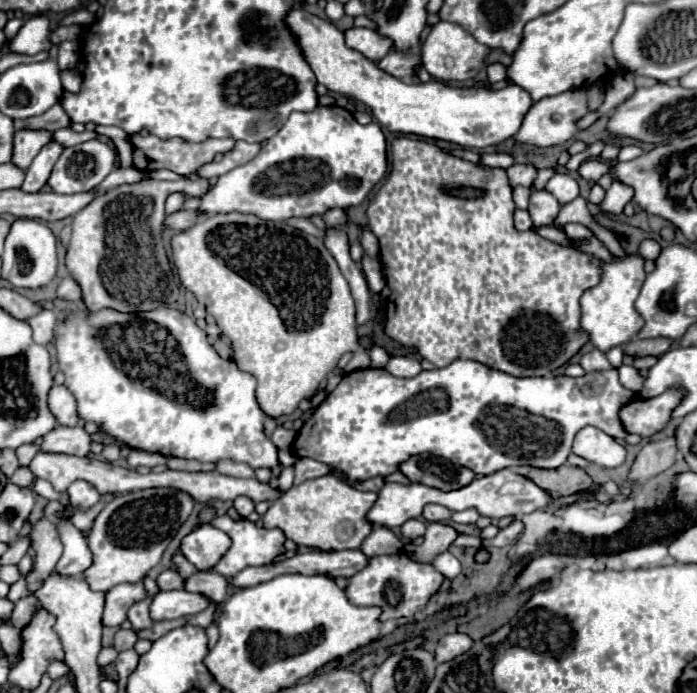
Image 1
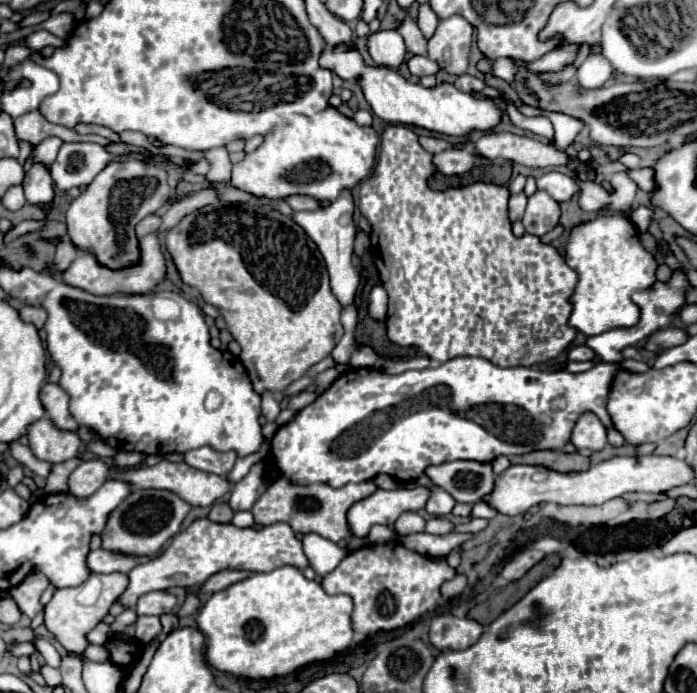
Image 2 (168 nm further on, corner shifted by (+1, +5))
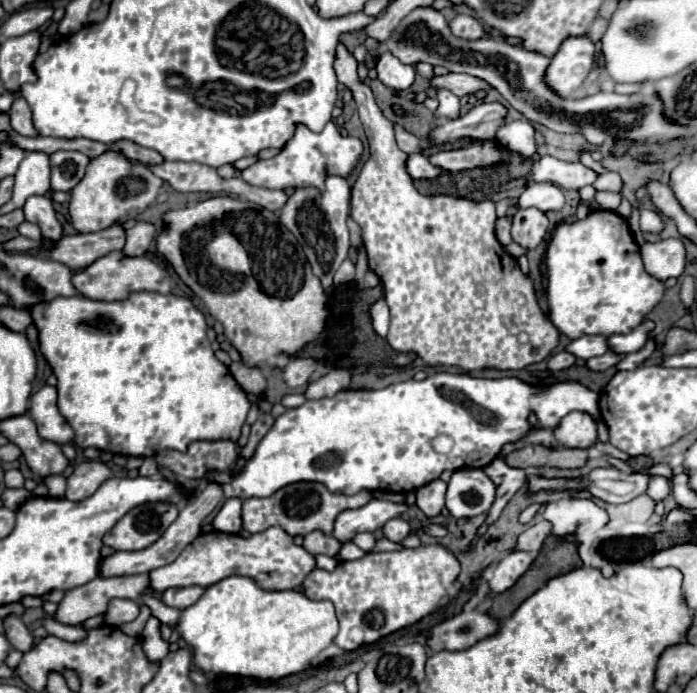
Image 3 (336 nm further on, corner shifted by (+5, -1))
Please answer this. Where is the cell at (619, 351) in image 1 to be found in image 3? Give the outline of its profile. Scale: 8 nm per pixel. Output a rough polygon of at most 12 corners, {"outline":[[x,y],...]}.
{"outline":[[583,335],[565,351],[579,359],[603,355],[605,337]]}

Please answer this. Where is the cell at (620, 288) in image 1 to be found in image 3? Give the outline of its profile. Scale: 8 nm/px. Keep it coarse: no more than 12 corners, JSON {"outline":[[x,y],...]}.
{"outline":[[615,211],[559,223],[549,319],[569,339],[633,331],[661,301]]}

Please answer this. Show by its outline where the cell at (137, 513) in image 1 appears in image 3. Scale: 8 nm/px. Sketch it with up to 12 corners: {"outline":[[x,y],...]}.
{"outline":[[173,503],[139,505],[117,521],[103,543],[145,549],[177,515]]}

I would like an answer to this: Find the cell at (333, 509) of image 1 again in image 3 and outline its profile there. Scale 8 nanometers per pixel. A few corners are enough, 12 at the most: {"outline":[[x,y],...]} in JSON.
{"outline":[[311,481],[271,497],[243,501],[243,529],[279,525],[289,535],[331,535],[335,517],[363,507],[369,491],[351,497]]}

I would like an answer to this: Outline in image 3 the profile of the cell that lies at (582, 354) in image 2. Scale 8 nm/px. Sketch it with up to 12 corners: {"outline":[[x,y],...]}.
{"outline":[[567,351],[555,353],[547,359],[549,371],[561,371],[575,363]]}

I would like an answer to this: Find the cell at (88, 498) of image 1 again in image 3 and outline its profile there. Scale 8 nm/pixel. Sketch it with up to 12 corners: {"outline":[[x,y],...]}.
{"outline":[[83,461],[67,479],[67,499],[91,497],[111,469]]}

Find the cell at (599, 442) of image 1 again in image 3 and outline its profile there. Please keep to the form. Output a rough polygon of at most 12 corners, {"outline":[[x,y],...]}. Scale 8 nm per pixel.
{"outline":[[573,411],[553,427],[561,447],[587,449],[597,441],[589,413]]}

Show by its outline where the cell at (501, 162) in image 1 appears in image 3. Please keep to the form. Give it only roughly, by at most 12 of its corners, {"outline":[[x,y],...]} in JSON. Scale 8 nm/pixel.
{"outline":[[411,153],[405,169],[411,179],[435,179],[433,167],[423,153]]}

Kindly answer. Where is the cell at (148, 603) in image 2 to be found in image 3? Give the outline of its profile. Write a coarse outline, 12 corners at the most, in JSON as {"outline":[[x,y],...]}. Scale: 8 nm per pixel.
{"outline":[[113,599],[105,611],[107,625],[123,625],[139,615],[139,603]]}

